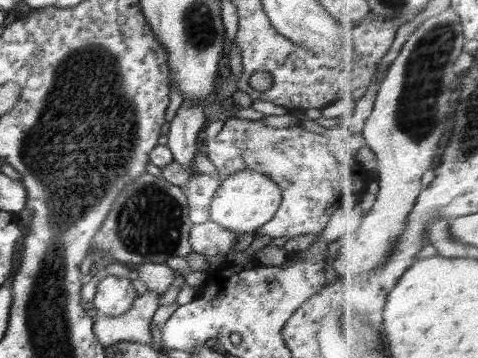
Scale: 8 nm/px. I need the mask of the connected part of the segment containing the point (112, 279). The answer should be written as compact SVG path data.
M109 276L97 285L95 298L91 303L98 313L117 318L132 307L138 294L131 281L124 277Z

